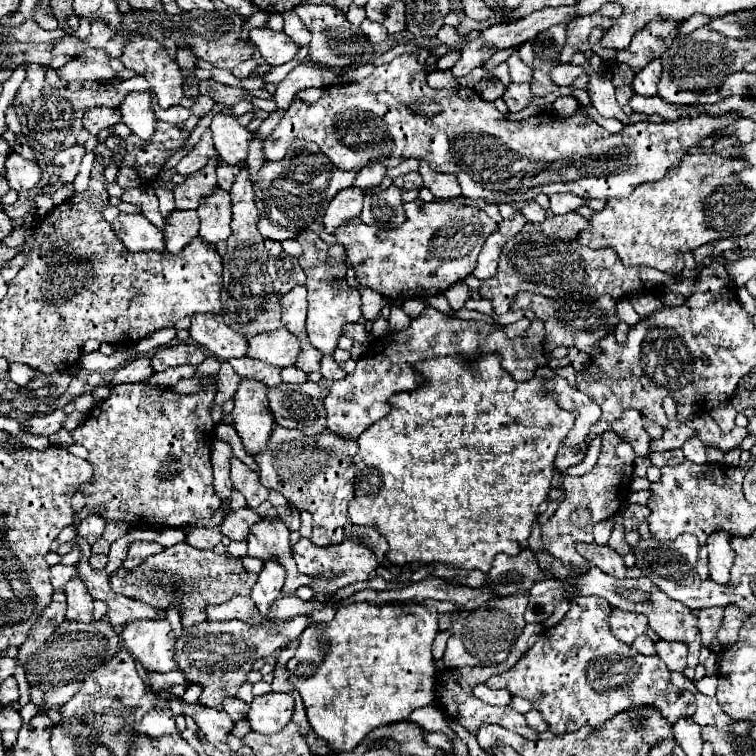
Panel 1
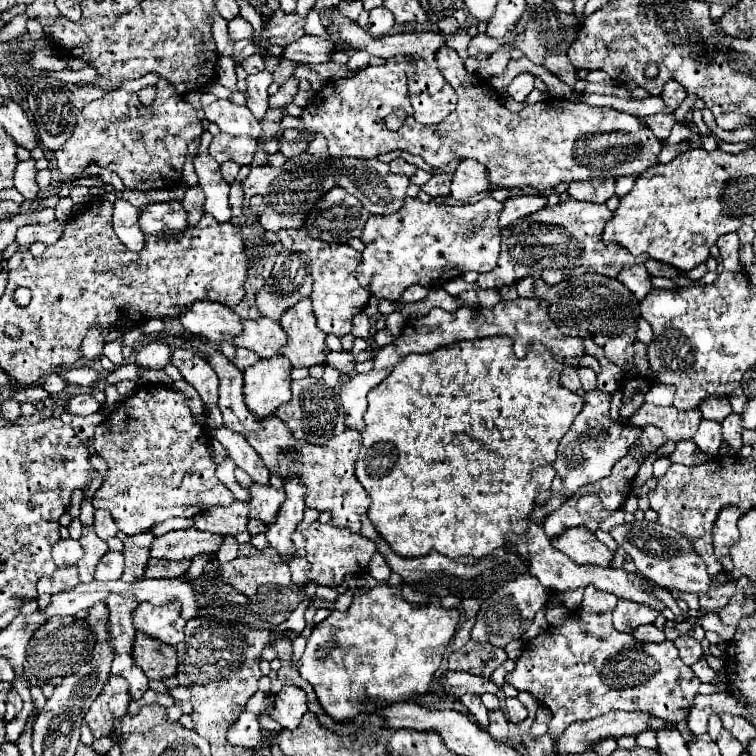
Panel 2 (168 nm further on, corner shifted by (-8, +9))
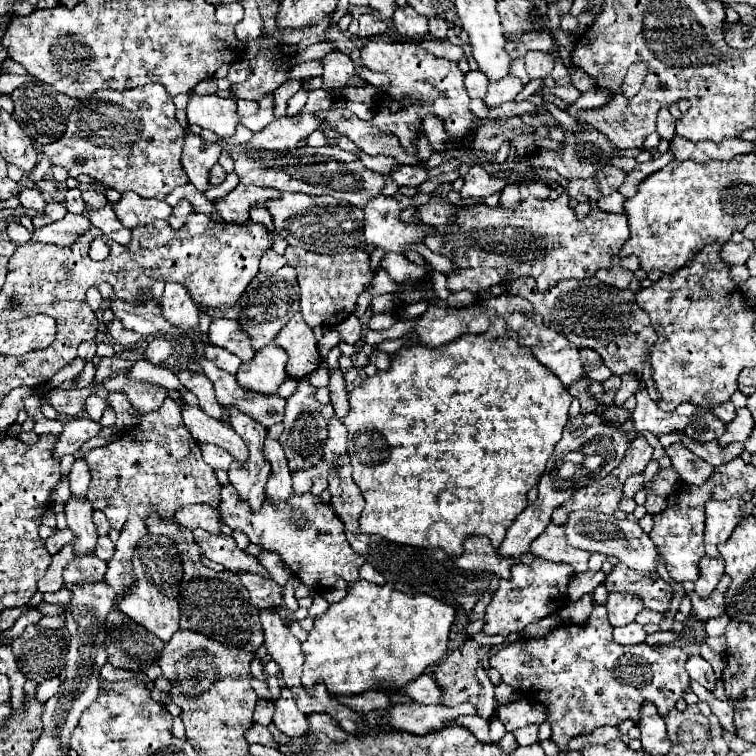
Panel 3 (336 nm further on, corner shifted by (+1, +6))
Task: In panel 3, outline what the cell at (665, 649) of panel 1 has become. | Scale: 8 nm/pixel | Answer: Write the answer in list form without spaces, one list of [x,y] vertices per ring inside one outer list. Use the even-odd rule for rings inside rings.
[[[699,655],[689,657],[689,661],[685,663],[685,669],[687,669],[687,673],[689,673],[689,677],[691,677],[693,681],[701,683],[701,685],[703,685],[705,689],[709,689],[709,691],[715,691],[717,679],[715,679],[715,675],[713,675],[711,665],[709,665],[703,657],[699,657]]]

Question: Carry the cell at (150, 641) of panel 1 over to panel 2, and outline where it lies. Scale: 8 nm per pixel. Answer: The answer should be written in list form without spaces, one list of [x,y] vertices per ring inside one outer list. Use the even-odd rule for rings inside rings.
[[[138,604],[134,610],[134,626],[138,632],[144,632],[146,636],[160,640],[168,646],[176,646],[184,640],[184,626],[186,620],[180,616],[180,606],[150,606],[150,604]]]

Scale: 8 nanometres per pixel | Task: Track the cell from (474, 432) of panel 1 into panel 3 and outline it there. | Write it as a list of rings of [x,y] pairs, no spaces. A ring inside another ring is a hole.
[[[486,332],[467,333],[467,335],[461,335],[457,341],[451,341],[443,347],[427,347],[423,343],[401,347],[397,355],[393,355],[391,367],[387,371],[377,371],[375,375],[365,377],[349,393],[351,411],[343,419],[345,427],[349,429],[349,459],[353,465],[353,479],[365,497],[365,509],[359,517],[361,533],[369,533],[369,535],[375,533],[399,545],[439,547],[449,557],[461,553],[461,545],[465,537],[471,537],[471,535],[485,535],[491,539],[491,543],[499,539],[499,545],[501,545],[509,525],[527,507],[527,493],[545,471],[545,463],[551,457],[553,447],[561,439],[561,431],[569,419],[571,399],[573,397],[565,393],[565,385],[533,357],[532,351],[519,344],[518,340],[509,337],[490,339]]]

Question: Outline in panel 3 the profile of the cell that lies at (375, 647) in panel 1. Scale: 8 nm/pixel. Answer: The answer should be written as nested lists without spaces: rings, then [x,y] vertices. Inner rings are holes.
[[[365,579],[351,581],[347,587],[347,597],[329,605],[329,609],[315,619],[315,627],[309,631],[303,643],[305,653],[305,673],[301,677],[305,689],[313,689],[317,681],[323,681],[329,693],[355,695],[367,689],[377,689],[381,685],[407,685],[415,677],[423,675],[427,667],[441,661],[449,643],[449,629],[453,625],[455,611],[451,605],[429,597],[425,593],[403,593],[393,585],[375,585]]]

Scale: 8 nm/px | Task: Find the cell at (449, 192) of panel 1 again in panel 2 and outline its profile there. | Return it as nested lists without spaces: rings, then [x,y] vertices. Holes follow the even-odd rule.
[[[470,158],[462,160],[456,172],[452,174],[452,184],[450,184],[450,196],[454,200],[470,200],[474,194],[488,190],[488,178],[486,170],[480,162],[474,162]]]

